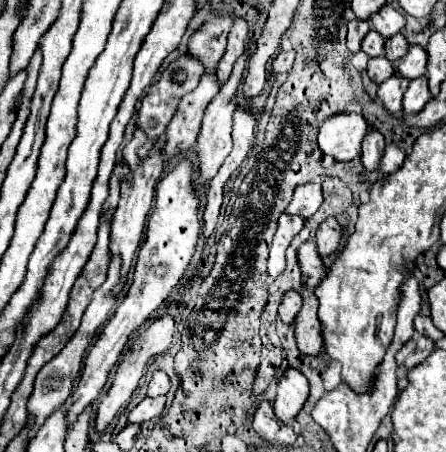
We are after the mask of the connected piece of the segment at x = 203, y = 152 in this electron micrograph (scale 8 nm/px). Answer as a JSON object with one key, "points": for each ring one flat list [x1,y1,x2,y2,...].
{"points":[[245,51,245,55,241,55,233,67,233,73,229,77,229,81,221,87,221,91,213,97,213,101,207,105,207,111,205,111,205,117,203,117,203,125,201,125,201,133,197,137,197,143,195,143,195,155,197,155,197,167,199,167,199,179,195,181,195,185,203,185,207,187,211,177,217,175,221,163,225,161,225,157,229,155,231,151,231,121,233,121,233,113,237,109,237,101,235,101,235,95,237,95,237,87,241,83,241,77,243,77,243,71,247,67,247,59,249,59,249,51]]}

